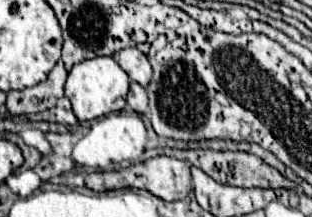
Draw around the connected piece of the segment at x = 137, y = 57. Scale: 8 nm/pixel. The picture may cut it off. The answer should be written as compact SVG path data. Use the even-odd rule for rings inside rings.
M124 48L120 52L120 56L118 56L118 64L130 76L130 80L138 82L140 86L148 86L150 84L152 66L150 66L148 58L140 50L136 50L136 48Z

